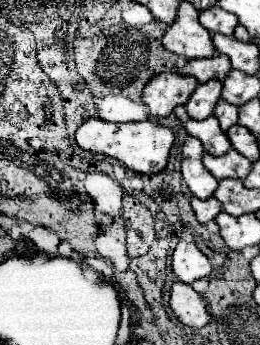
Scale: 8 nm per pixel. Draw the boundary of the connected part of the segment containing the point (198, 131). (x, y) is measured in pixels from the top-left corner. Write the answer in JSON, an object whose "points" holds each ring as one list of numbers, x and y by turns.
{"points":[[178,106,174,112,176,112,176,116,180,118,180,122,184,124,186,132,188,132,190,136,202,140,204,150,206,150,208,154,220,156,220,154,226,154,226,152,232,148,232,144,230,144,228,138,226,138,226,132,218,126,218,118,210,116,210,118,206,118,206,120,194,120,194,118,188,116,188,112,186,112,184,106]]}

